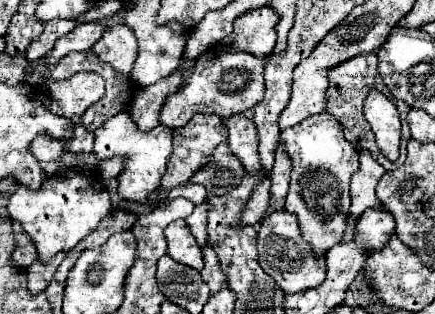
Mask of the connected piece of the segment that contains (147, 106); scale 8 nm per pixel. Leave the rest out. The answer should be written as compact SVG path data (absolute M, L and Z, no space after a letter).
M182 65L176 69L174 75L158 81L156 85L150 85L150 87L142 87L132 105L130 105L130 113L138 125L138 129L142 131L152 131L158 123L160 123L160 109L166 101L166 97L174 91L178 91L178 85L180 85L180 71L182 71Z

